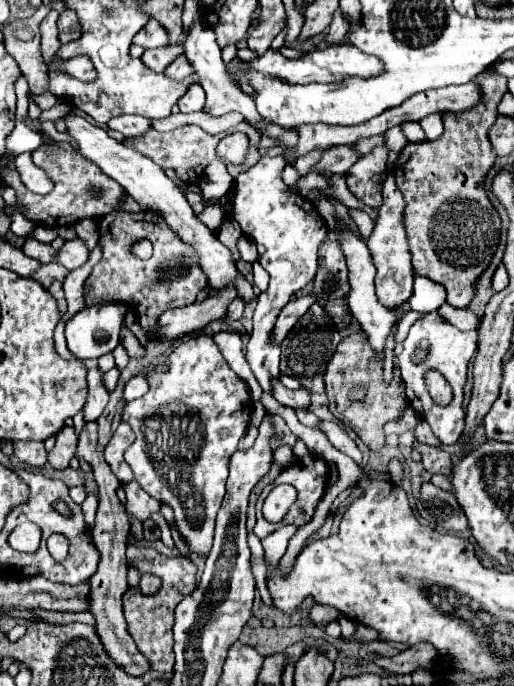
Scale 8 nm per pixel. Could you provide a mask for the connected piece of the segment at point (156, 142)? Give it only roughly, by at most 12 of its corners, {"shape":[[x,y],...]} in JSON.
{"shape":[[199,126],[147,130],[125,144],[183,182],[197,182],[217,156]]}

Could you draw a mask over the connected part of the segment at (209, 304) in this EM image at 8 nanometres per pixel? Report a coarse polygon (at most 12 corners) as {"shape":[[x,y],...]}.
{"shape":[[233,284],[203,302],[171,308],[159,318],[161,340],[225,318],[237,298]]}

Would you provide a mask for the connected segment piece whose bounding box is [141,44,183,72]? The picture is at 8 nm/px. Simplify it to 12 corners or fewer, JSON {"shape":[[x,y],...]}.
{"shape":[[181,46],[145,50],[143,64],[153,72],[183,54]]}

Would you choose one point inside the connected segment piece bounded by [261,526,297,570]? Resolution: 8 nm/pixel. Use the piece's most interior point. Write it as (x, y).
(275, 544)

